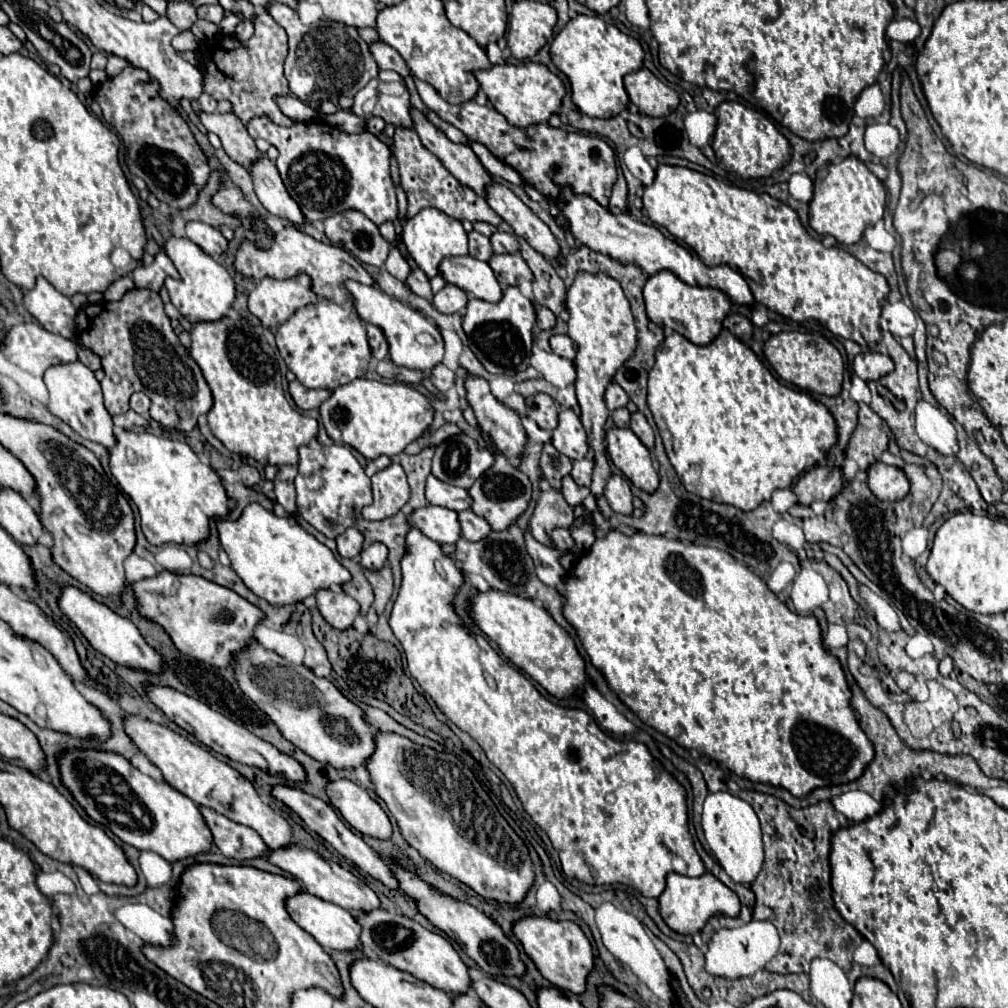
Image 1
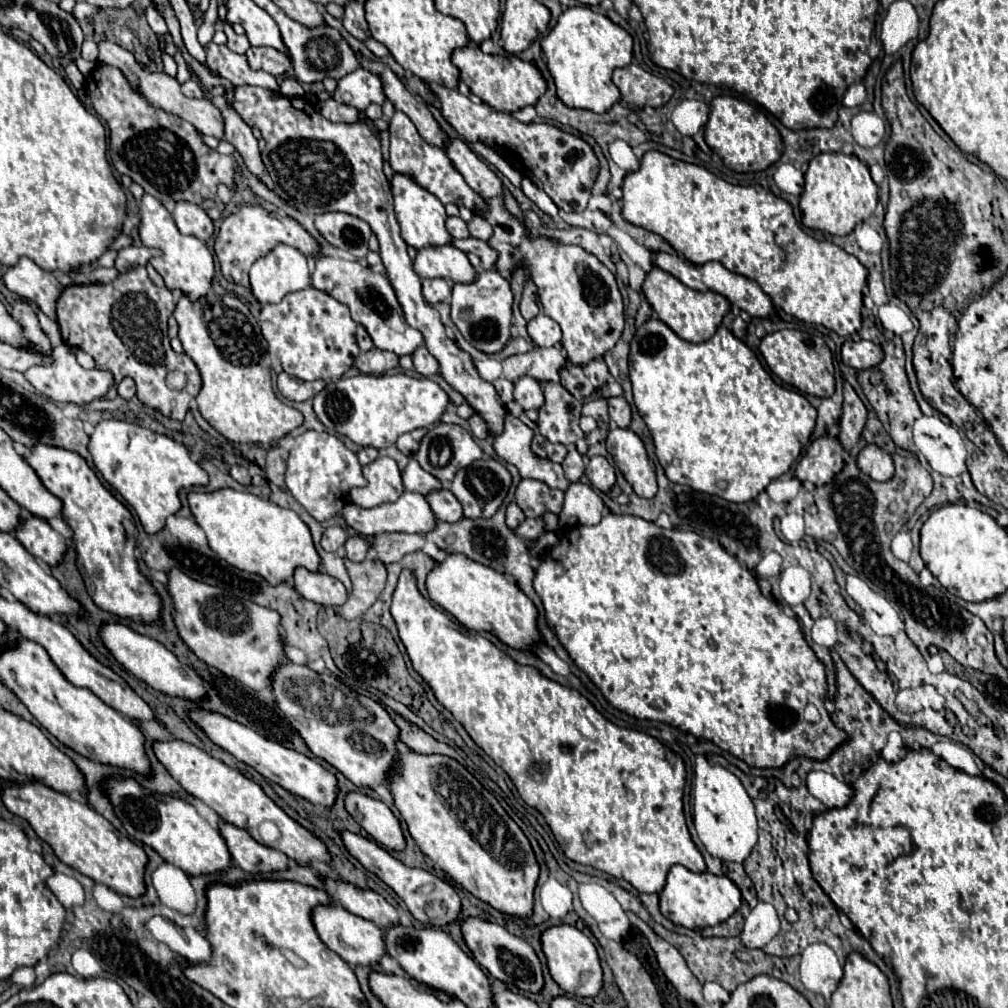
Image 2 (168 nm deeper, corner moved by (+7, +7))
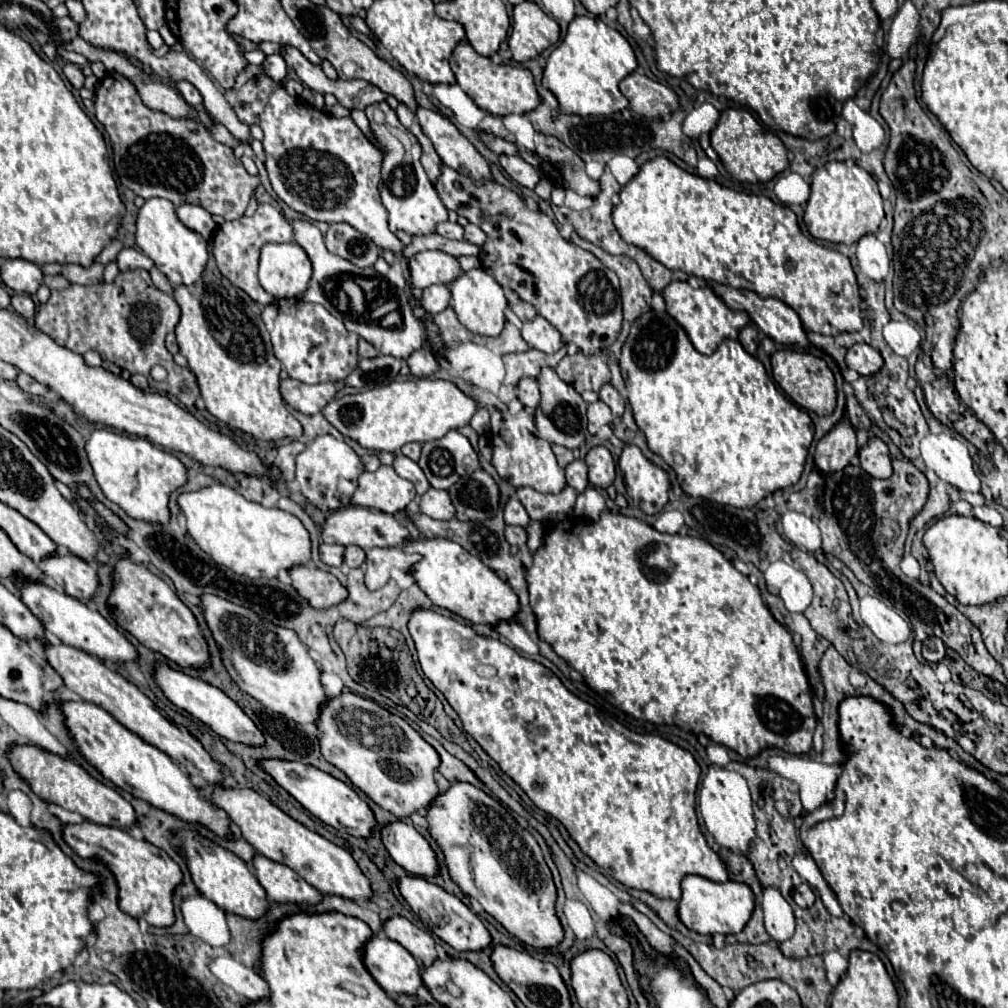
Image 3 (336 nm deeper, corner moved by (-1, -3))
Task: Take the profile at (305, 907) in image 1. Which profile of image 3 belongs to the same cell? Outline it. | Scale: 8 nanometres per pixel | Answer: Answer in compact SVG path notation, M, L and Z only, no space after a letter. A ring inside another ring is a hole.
M371 937L365 945L365 951L363 951L363 959L365 959L365 965L369 969L369 973L373 975L373 979L391 995L391 997L397 997L397 995L417 995L417 989L423 987L423 967L421 963L403 947L399 945L397 941L393 939L387 939L387 937Z

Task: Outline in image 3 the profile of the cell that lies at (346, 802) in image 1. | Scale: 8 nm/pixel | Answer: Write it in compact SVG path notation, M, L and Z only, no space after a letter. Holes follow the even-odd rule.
M395 821L383 827L383 843L397 865L417 877L439 877L437 853L413 825Z

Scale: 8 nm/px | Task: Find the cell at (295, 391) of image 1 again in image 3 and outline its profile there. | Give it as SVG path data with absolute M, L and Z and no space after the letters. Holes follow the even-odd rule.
M283 379L281 381L281 397L297 411L305 415L315 415L321 413L323 407L335 397L337 389L333 383L315 383L307 385L297 379Z

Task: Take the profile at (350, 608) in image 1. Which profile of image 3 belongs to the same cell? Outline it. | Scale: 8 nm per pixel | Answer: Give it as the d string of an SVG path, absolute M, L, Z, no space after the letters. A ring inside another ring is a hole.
M297 565L297 567L289 569L289 575L291 575L291 585L315 609L333 607L333 605L345 601L345 597L347 597L347 589L329 571L309 567L309 565Z

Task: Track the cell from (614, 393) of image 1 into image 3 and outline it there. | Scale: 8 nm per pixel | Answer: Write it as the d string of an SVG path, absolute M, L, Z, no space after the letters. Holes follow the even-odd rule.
M577 351L575 355L565 355L557 363L555 373L565 383L573 385L577 393L583 393L587 389L597 393L601 389L601 385L611 379L609 367L607 367L607 363L605 363L601 353L585 355L581 351Z

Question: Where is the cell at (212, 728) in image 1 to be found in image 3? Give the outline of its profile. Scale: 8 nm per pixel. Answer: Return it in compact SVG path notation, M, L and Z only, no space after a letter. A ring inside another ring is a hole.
M269 759L269 761L261 761L261 767L287 793L291 793L311 815L319 817L323 823L335 827L337 831L349 833L353 837L371 837L373 831L377 829L377 821L375 821L371 807L343 781L339 781L339 779L335 779L335 777L331 777L331 775L311 767L311 765L303 765L303 763L295 763L295 761Z

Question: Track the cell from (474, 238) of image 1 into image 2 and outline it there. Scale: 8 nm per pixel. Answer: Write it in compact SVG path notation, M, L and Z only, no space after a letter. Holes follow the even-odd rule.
M449 217L449 219L447 219L447 231L449 231L455 239L467 239L467 237L469 237L467 223L465 223L461 217Z

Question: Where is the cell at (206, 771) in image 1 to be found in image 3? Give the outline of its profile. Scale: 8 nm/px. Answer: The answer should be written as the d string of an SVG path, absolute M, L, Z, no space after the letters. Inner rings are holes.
M213 785L211 801L225 809L229 819L241 829L243 839L249 841L259 855L291 867L299 877L311 883L323 895L339 895L351 901L371 901L373 889L369 879L363 875L351 853L315 831L309 831L299 821L291 819L279 807L269 803L253 789L231 789L223 785Z

